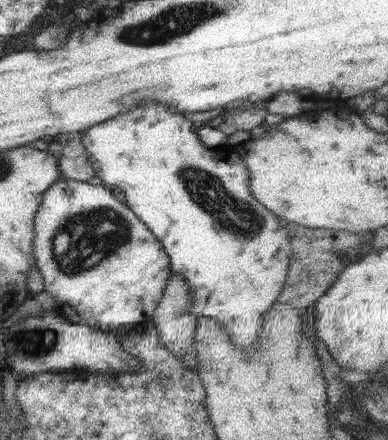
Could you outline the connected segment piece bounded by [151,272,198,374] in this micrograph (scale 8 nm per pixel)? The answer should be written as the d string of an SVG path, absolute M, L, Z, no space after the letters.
M171 272L164 290L164 295L161 297L157 309L153 311L151 324L156 329L158 342L169 352L172 352L183 366L195 369L195 373L197 374L197 354L193 346L192 337L194 336L198 318L189 314L189 306L191 306L190 294L188 294L184 280L178 274L172 274Z

